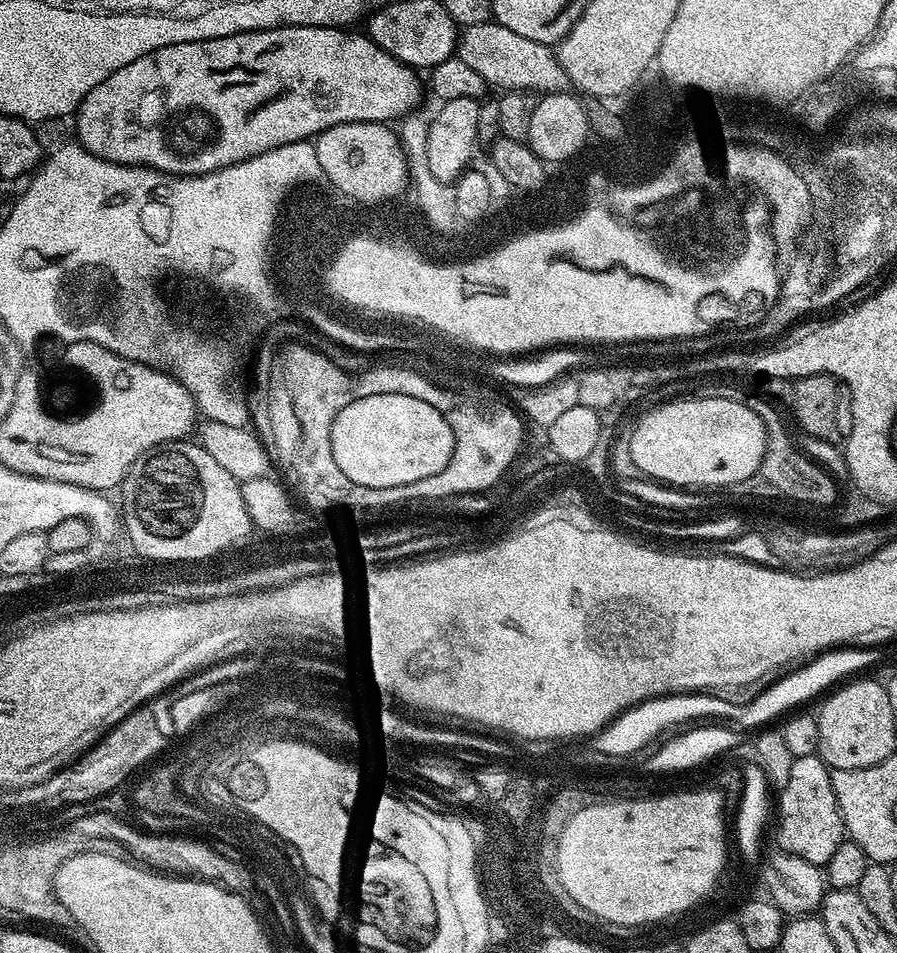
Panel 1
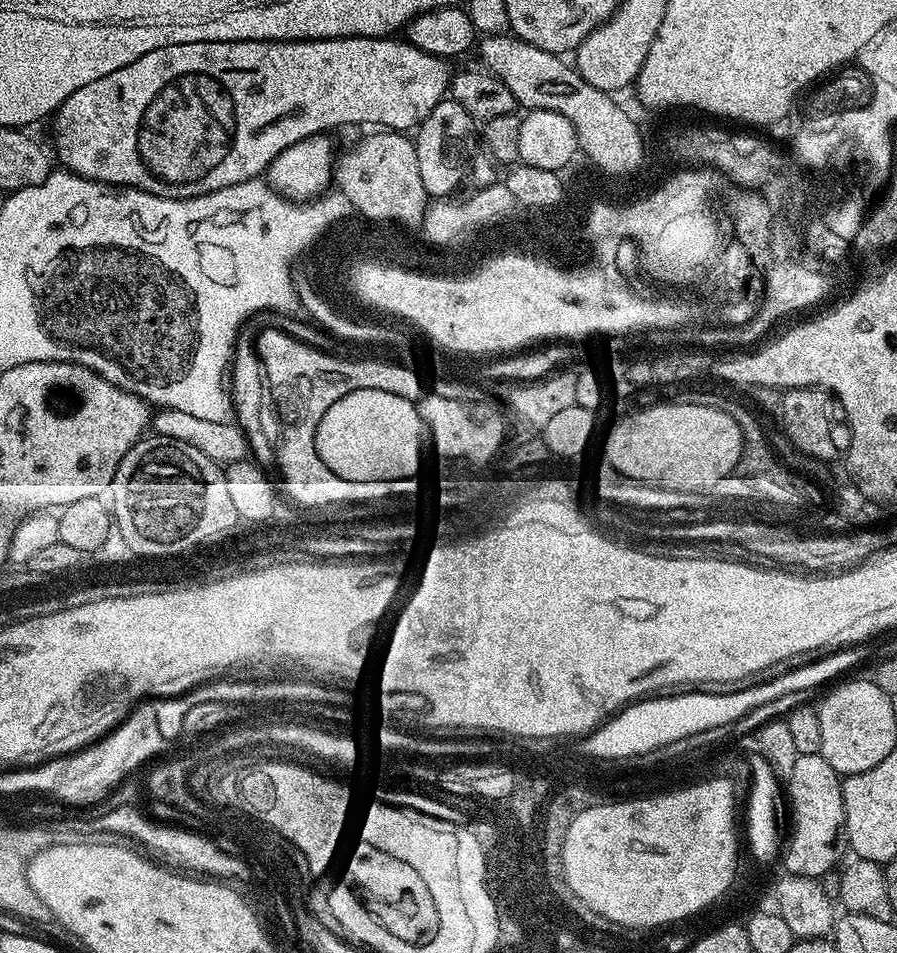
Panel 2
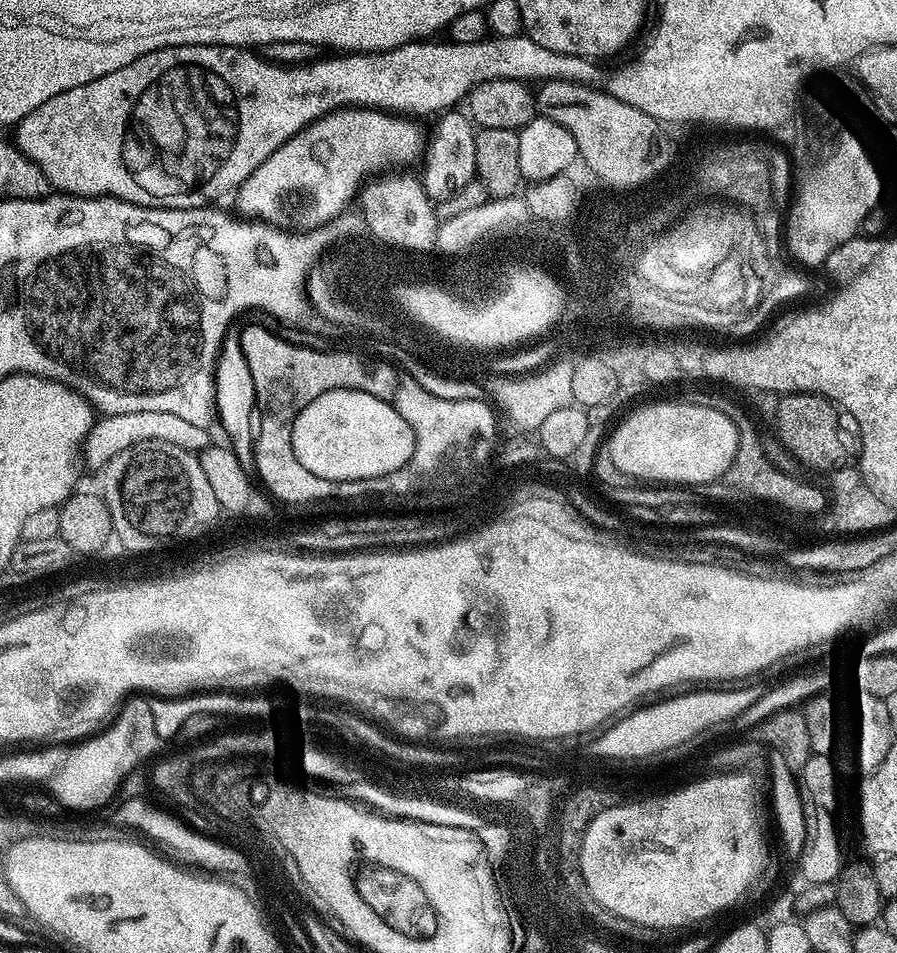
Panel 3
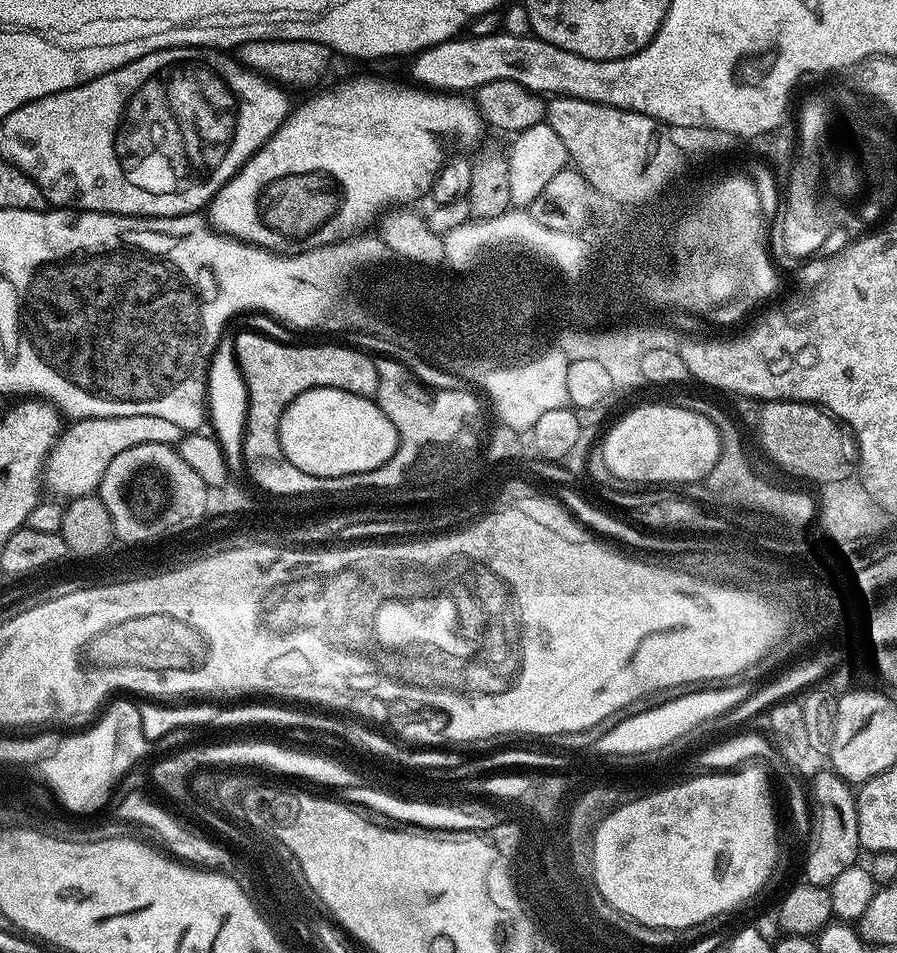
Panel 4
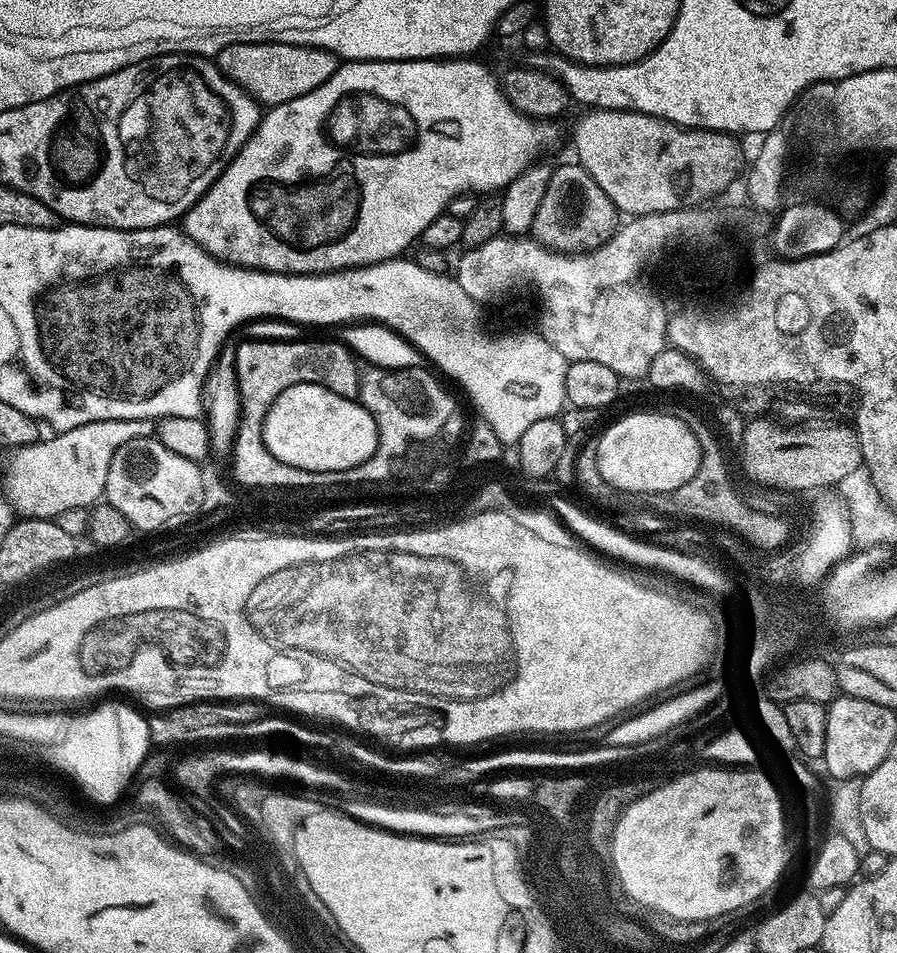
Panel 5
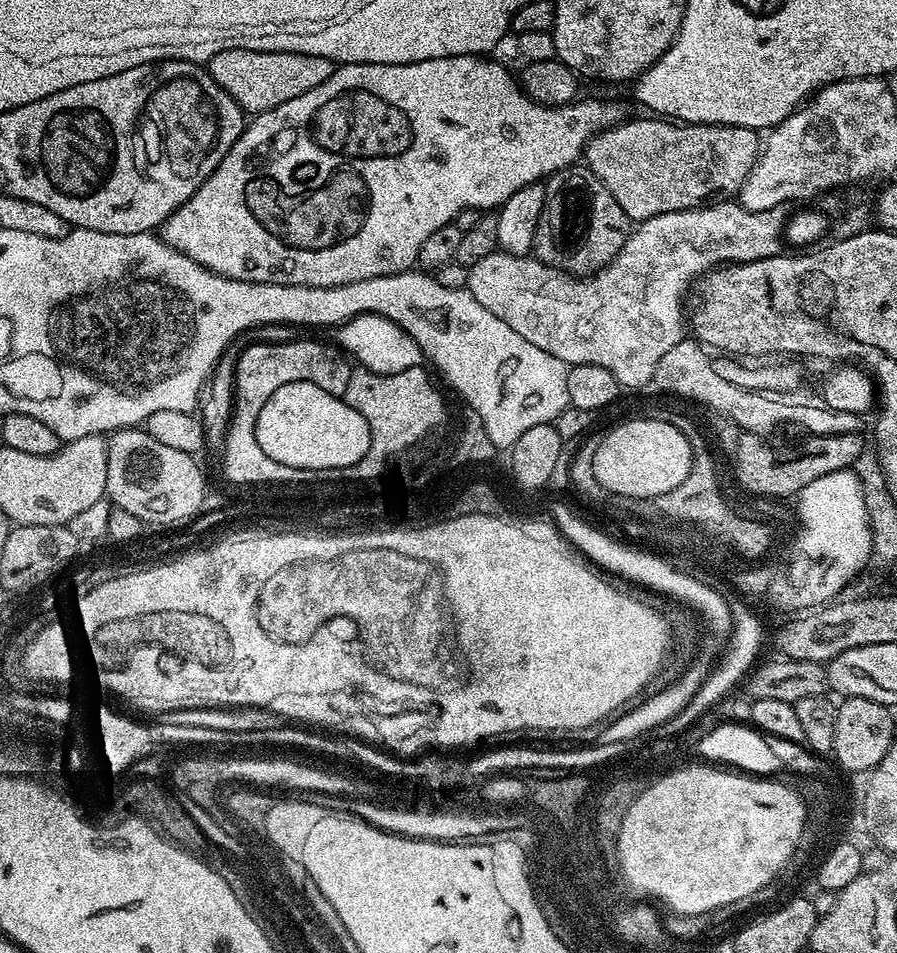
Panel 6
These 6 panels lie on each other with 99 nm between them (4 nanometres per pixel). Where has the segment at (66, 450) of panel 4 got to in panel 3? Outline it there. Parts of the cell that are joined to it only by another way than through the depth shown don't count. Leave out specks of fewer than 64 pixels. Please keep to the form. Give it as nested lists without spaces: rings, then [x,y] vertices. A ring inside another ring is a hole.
[[[138,410],[135,414],[105,415],[97,419],[84,437],[82,460],[96,470],[103,469],[122,450],[130,450],[130,446],[142,442],[170,442],[170,446],[182,446],[182,450],[199,454],[210,443],[208,428],[194,426],[194,422],[186,422],[174,414],[166,414],[166,410]]]

